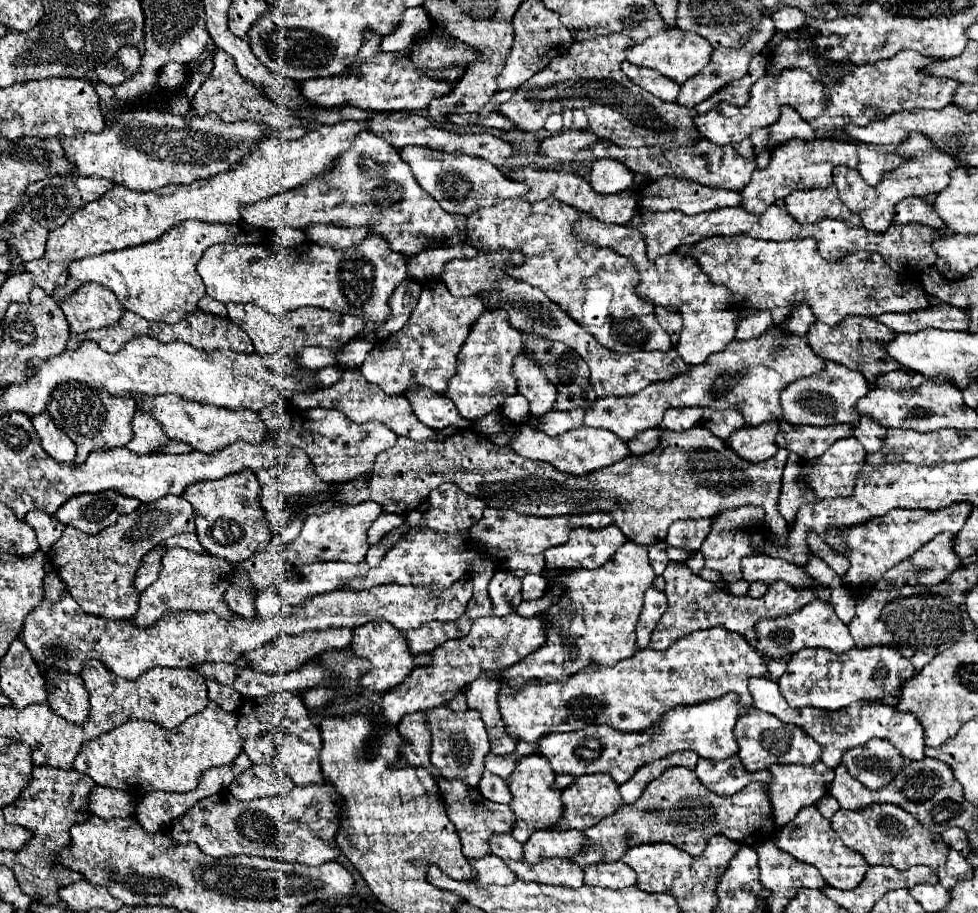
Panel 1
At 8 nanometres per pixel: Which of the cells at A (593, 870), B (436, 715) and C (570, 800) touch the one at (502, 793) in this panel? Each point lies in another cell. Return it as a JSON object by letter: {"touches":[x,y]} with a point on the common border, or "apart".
{"A":"apart","B":{"touches":[480,777]},"C":"apart"}

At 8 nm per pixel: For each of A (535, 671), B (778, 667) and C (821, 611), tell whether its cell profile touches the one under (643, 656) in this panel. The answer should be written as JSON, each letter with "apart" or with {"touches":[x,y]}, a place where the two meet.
{"A":{"touches":[568,677]},"B":{"touches":[767,668]},"C":{"touches":[758,652]}}

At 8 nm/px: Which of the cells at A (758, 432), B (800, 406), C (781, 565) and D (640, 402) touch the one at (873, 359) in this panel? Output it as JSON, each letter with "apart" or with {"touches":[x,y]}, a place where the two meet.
{"A":"apart","B":{"touches":[850,368]},"C":"apart","D":{"touches":[812,349]}}

